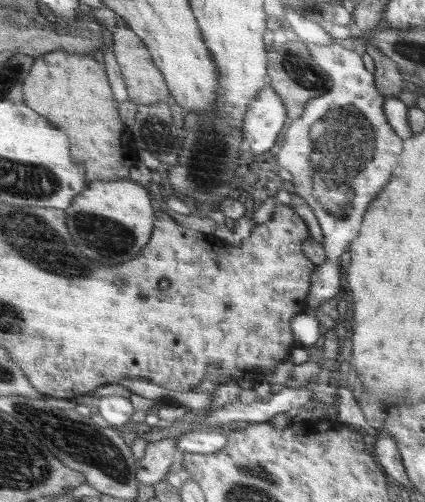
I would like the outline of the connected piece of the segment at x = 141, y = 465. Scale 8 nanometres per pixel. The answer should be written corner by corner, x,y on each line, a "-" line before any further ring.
182,436
148,443
145,454
138,460
139,484
154,485
165,478
179,455
177,444

